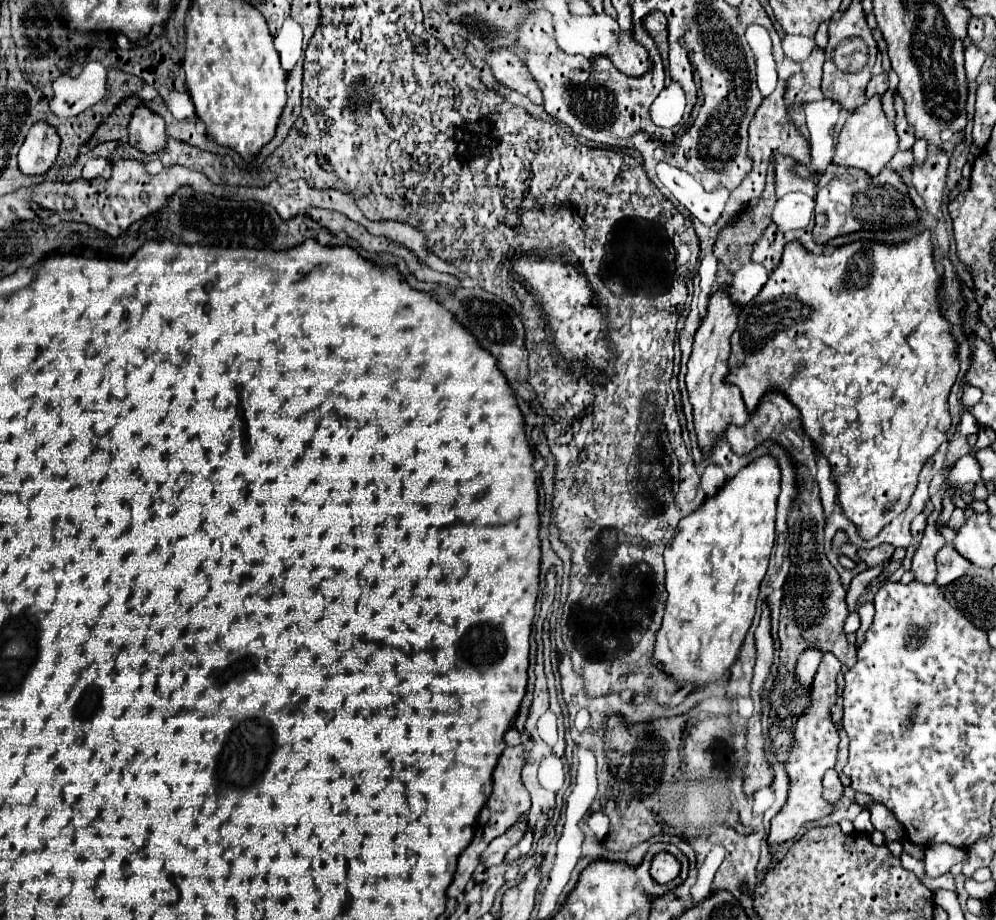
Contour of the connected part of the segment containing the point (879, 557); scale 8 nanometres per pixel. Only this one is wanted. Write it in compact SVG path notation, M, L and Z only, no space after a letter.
M884 545L884 547L876 547L872 551L860 551L860 561L864 561L868 567L874 567L874 565L884 565L890 561L894 549L890 545Z

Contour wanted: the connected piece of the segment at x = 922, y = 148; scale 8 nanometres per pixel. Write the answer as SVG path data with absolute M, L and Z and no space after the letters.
M918 139L912 147L912 153L914 153L914 165L922 165L928 155L928 143L924 139Z

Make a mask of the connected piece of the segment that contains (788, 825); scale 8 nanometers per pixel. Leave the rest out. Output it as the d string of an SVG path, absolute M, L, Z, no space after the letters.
M826 653L818 665L818 673L814 677L810 711L808 715L798 719L796 729L794 729L796 741L790 747L790 755L786 759L786 773L790 779L788 799L784 807L778 811L778 815L770 821L770 833L768 833L770 845L780 845L784 841L794 839L794 835L804 823L816 821L832 811L832 805L824 803L822 799L822 777L830 767L834 767L836 753L838 753L838 731L830 719L830 707L836 703L836 677L840 673L840 667L842 665L834 665L832 653Z

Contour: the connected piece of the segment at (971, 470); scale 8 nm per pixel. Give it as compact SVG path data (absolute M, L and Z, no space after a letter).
M962 457L956 461L956 465L948 471L948 491L956 493L966 483L980 481L980 463L974 457Z

